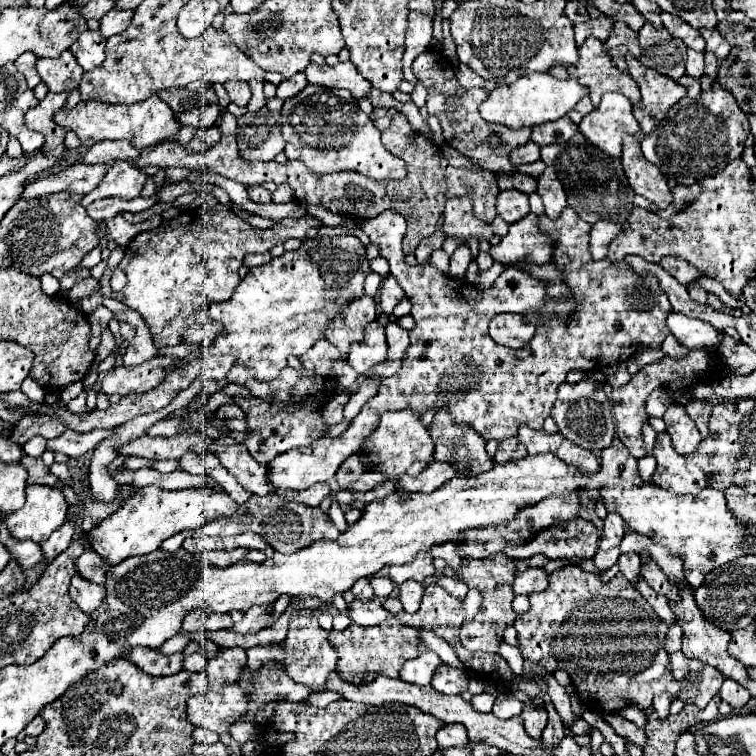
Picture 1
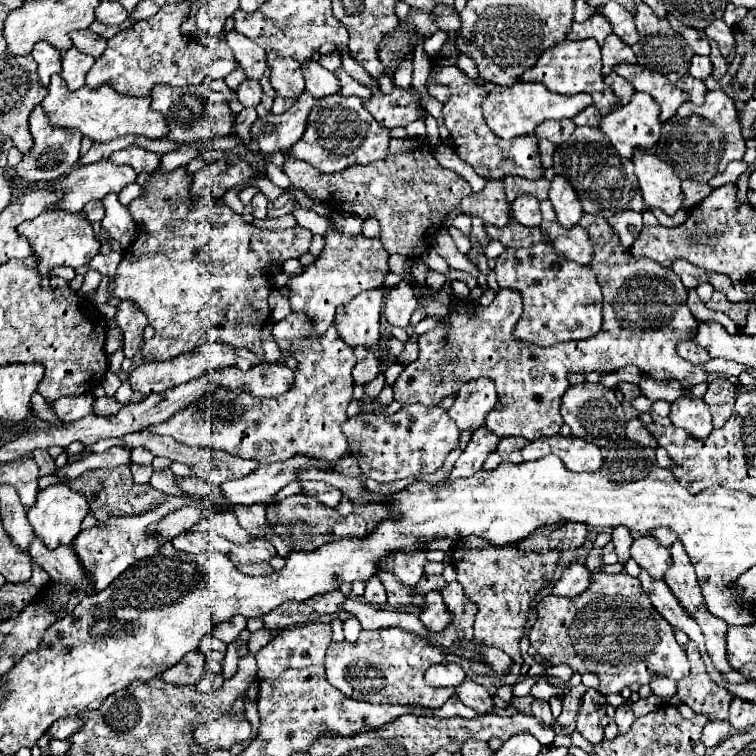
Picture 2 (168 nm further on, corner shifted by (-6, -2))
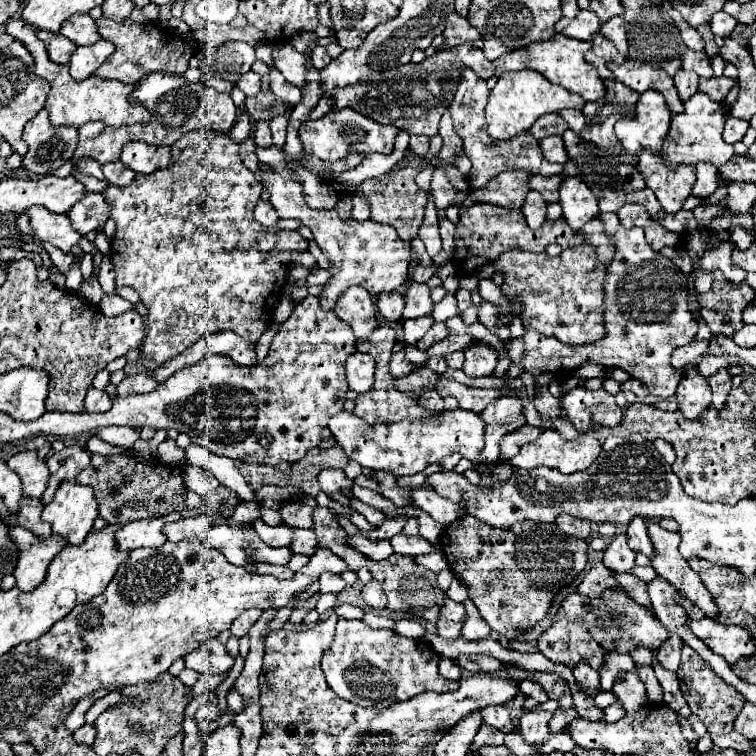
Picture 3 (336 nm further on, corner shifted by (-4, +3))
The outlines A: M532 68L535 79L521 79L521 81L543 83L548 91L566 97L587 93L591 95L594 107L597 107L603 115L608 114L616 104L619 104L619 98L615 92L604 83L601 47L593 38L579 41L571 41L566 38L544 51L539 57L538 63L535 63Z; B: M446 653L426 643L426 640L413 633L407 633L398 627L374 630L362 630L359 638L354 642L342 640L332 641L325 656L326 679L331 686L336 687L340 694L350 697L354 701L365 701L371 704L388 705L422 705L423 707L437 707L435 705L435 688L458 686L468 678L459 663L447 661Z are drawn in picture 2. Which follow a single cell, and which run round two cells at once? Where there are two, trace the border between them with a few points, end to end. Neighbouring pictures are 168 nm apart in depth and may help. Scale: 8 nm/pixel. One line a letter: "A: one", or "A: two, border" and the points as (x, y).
A: one
B: two, border (447, 661), (431, 665), (424, 673), (424, 680), (434, 688)

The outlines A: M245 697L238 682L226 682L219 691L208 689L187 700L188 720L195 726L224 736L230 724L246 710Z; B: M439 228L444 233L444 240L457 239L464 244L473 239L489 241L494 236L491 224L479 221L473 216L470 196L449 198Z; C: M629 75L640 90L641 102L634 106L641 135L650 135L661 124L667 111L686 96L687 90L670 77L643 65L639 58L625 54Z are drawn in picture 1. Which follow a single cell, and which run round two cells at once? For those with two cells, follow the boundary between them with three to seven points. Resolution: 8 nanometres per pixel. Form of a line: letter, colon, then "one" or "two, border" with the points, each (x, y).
A: one
B: one
C: one

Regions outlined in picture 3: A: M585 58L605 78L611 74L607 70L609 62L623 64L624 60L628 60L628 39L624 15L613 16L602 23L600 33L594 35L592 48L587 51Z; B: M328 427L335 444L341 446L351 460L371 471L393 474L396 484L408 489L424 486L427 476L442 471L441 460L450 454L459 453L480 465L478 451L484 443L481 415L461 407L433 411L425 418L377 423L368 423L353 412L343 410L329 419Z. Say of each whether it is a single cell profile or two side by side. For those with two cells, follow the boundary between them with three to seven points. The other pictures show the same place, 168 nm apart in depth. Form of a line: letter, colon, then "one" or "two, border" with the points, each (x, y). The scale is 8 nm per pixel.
A: two, border (599, 33), (602, 33), (623, 54), (627, 55)
B: two, border (440, 463), (436, 462), (426, 465), (414, 474), (398, 475), (396, 477)

